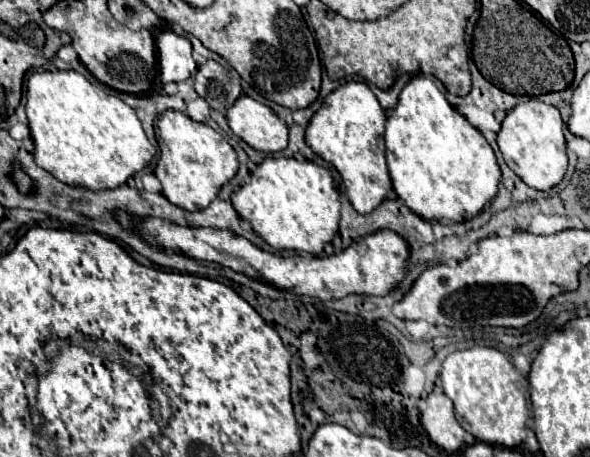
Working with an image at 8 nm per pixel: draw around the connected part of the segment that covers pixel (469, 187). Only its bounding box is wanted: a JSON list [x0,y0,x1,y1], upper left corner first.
[385,75,501,221]

